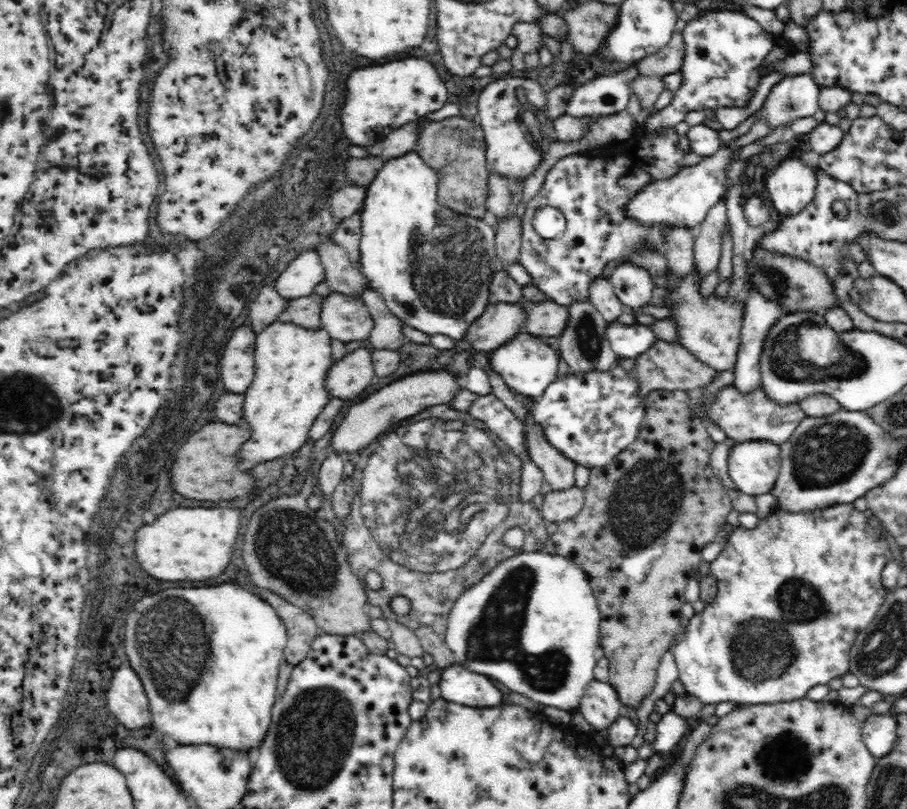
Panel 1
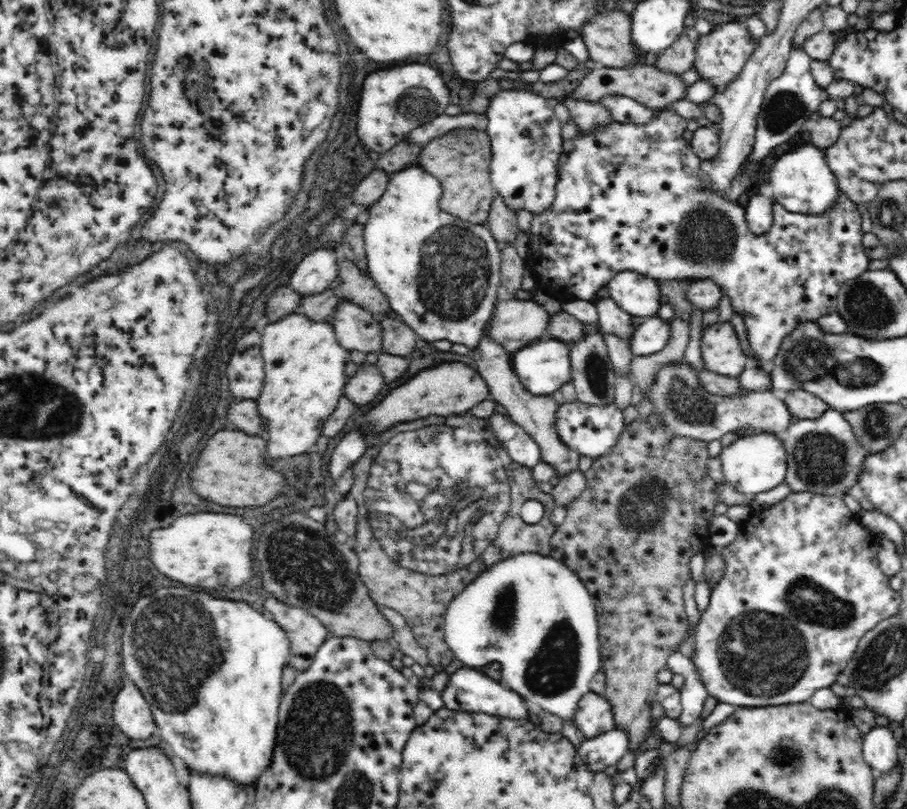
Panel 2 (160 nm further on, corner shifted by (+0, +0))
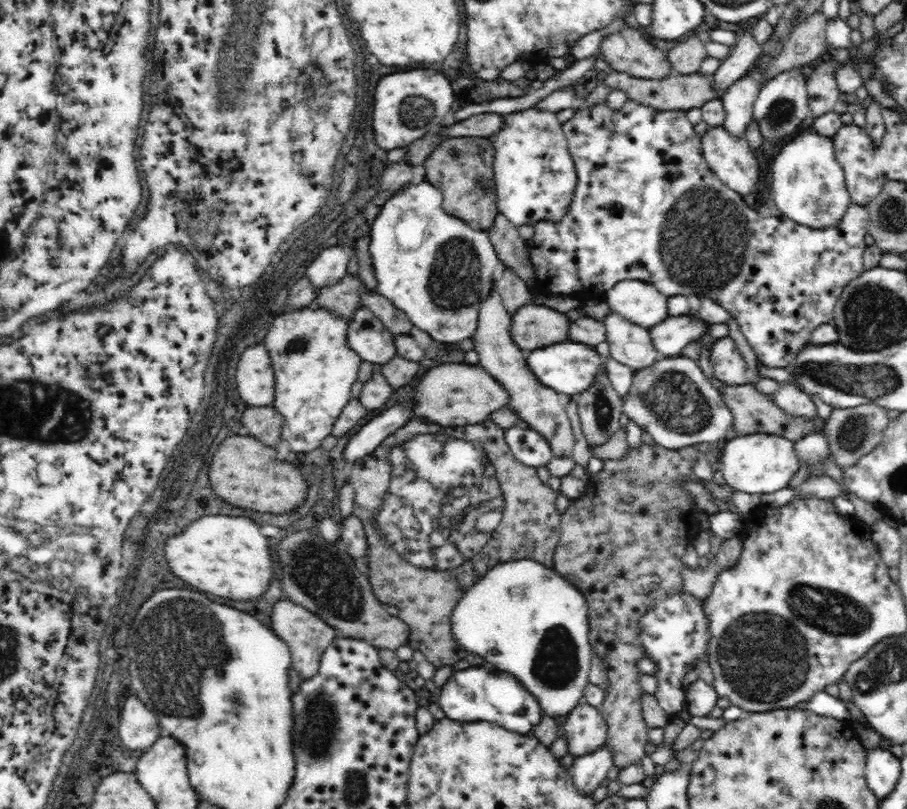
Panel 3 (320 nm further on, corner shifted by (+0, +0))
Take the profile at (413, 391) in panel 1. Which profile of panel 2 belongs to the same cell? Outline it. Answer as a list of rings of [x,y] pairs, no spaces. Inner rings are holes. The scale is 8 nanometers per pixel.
[[[446,362],[424,372],[416,374],[408,384],[392,390],[378,406],[370,410],[364,420],[362,432],[374,434],[380,430],[388,430],[398,422],[408,422],[426,418],[427,416],[464,416],[472,412],[478,404],[486,399],[491,399],[488,383],[470,362]]]

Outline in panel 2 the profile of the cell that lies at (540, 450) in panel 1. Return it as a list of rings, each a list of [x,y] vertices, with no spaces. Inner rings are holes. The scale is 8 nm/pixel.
[[[489,322],[486,324],[481,340],[472,349],[469,361],[475,366],[477,371],[482,375],[485,382],[488,383],[489,391],[491,392],[490,398],[494,400],[500,409],[506,413],[506,415],[519,424],[532,438],[537,442],[537,445],[541,450],[541,460],[549,466],[555,468],[556,475],[564,476],[572,470],[578,468],[579,454],[572,451],[571,448],[566,447],[559,434],[557,434],[556,426],[556,413],[560,410],[560,405],[552,394],[548,395],[532,395],[531,392],[525,390],[520,383],[519,378],[515,374],[515,370],[512,367],[512,352],[506,350],[504,345],[496,342],[491,336],[489,336]]]

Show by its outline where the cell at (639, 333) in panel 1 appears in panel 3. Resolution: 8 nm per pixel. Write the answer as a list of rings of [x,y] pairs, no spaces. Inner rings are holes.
[[[692,314],[668,317],[660,324],[649,328],[653,347],[660,353],[661,357],[672,357],[680,355],[682,349],[690,343],[701,343],[710,331],[711,322],[706,322],[700,316]]]

